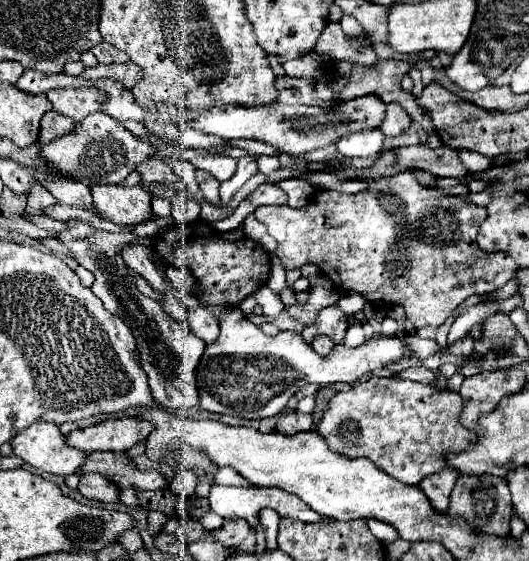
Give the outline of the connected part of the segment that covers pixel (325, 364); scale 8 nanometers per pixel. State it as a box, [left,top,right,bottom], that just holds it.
[199,307,407,419]

